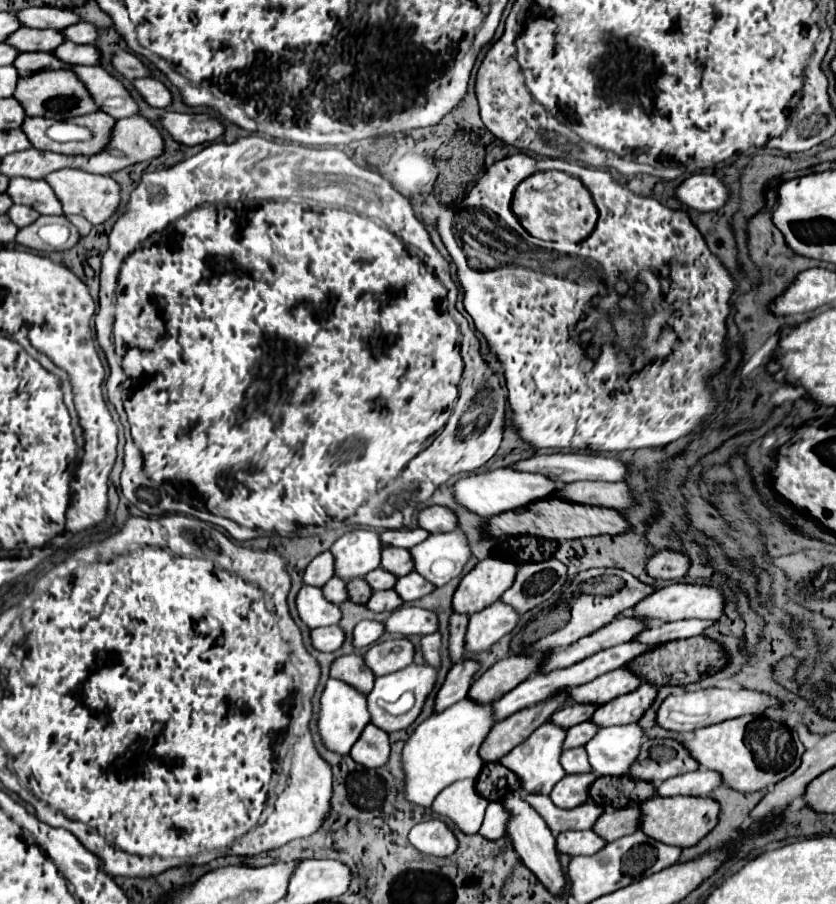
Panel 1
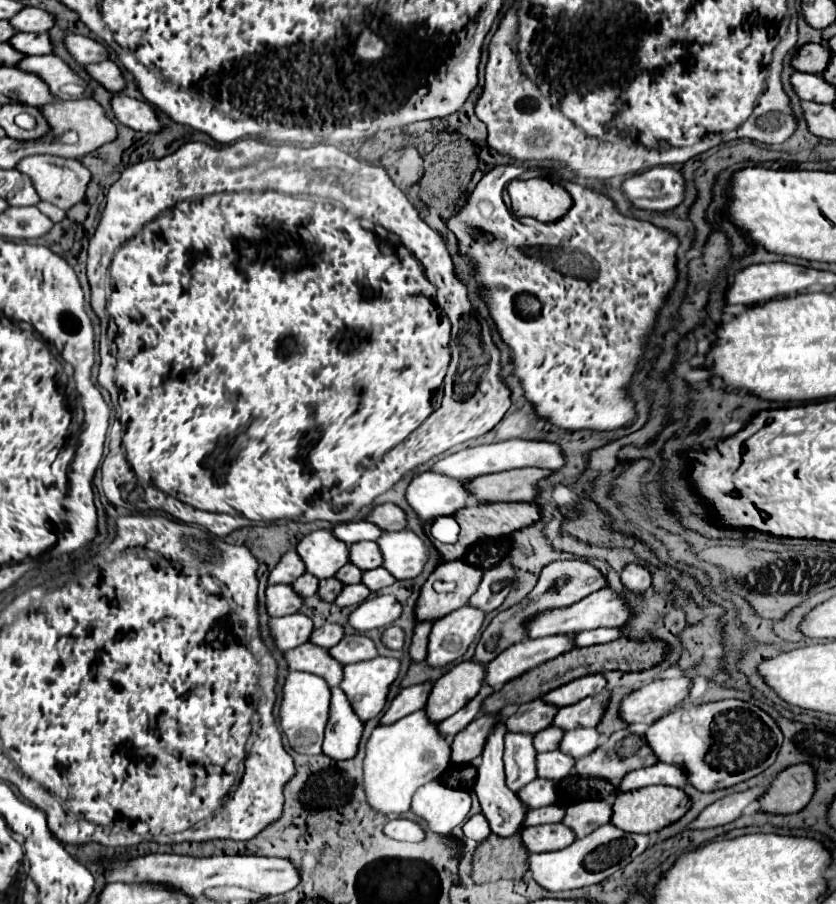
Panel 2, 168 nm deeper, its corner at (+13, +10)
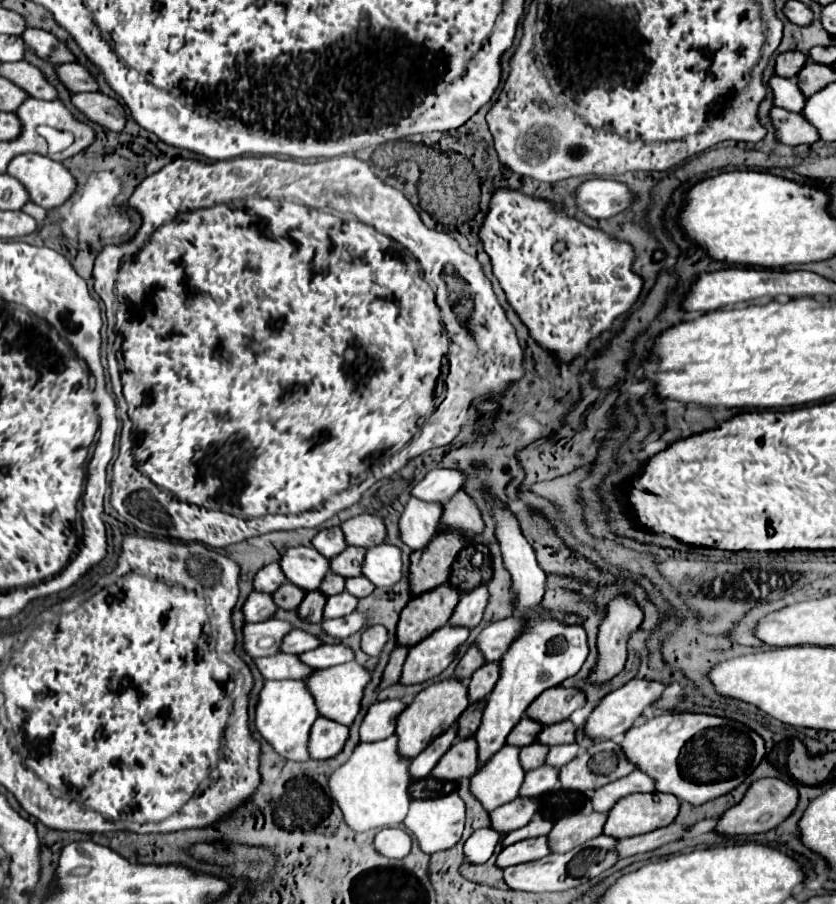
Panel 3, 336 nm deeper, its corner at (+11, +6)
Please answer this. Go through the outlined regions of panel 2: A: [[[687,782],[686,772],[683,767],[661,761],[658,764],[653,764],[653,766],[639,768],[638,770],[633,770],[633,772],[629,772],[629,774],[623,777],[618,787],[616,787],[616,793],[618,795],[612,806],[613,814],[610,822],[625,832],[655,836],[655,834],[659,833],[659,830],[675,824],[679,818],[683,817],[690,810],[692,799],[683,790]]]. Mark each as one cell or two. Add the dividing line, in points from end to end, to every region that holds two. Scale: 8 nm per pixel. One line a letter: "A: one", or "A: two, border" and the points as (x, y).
A: two, border (682, 789), (673, 785), (651, 784), (617, 793)

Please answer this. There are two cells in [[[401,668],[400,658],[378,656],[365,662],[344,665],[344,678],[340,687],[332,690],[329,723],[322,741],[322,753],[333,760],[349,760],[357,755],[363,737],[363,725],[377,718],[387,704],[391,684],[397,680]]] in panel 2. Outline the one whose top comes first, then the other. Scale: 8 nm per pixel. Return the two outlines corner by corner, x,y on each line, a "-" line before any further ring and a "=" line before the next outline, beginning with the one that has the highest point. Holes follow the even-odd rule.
378,655
372,660
344,665
344,678
340,683
340,689
347,696
347,701
351,703
351,708
353,708
356,716
359,716
363,723
377,718
383,712
388,701
389,688
399,676
399,668
401,668
399,657
386,658
=
340,687
332,690
329,723
322,741
322,753
333,760
349,760
357,755
363,737
363,721
356,716

